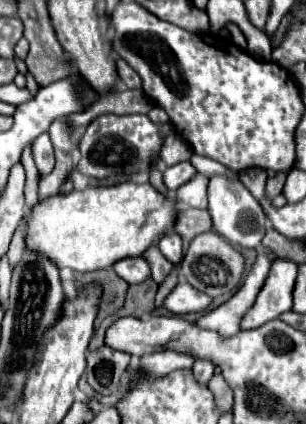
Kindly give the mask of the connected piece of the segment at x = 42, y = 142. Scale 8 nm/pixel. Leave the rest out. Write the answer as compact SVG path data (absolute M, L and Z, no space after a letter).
M43 133L35 139L33 143L33 157L35 157L35 165L37 169L47 175L49 171L53 171L55 167L55 155L53 155L53 143L49 139L49 133Z

